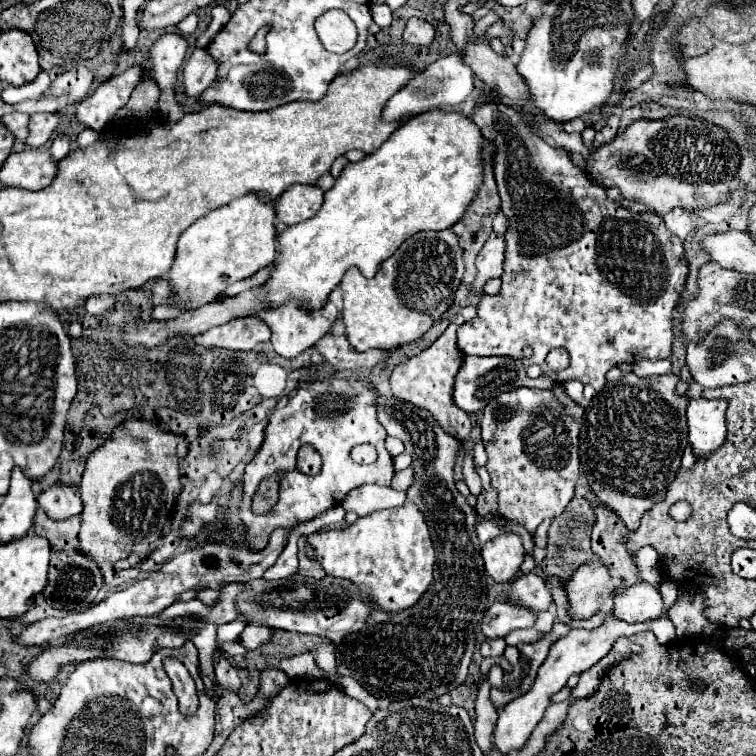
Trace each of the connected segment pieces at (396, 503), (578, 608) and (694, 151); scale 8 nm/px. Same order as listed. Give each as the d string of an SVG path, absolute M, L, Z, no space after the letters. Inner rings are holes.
M364 485L350 493L346 501L340 505L344 511L354 511L360 517L378 511L378 509L392 509L400 507L406 500L406 492L394 491L390 487L378 487L378 485Z
M584 563L566 583L570 613L576 619L588 619L594 613L600 613L602 605L612 599L610 571L604 563Z
M672 115L664 119L634 121L610 143L598 147L598 151L586 161L586 171L592 175L594 181L602 183L604 187L620 187L622 197L644 201L650 207L650 211L668 213L680 207L692 213L700 209L710 209L730 195L732 181L736 179L738 173L738 165L740 165L738 145L730 139L724 127L708 123L706 119L700 117Z

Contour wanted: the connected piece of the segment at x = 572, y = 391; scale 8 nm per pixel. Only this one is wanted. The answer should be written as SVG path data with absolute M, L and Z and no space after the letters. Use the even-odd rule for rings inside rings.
M566 381L564 387L566 387L566 393L568 393L574 401L578 401L578 403L586 403L584 397L582 397L582 387L584 387L584 385L582 385L580 381Z

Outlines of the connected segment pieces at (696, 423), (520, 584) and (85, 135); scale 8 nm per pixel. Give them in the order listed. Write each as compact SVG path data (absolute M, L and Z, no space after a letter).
M692 399L688 403L688 427L690 427L690 445L696 457L704 457L726 439L726 401L710 401L710 399Z
M528 573L528 575L522 575L520 579L516 579L516 583L510 587L508 599L516 605L530 607L536 613L546 611L554 603L546 581L536 573Z
M85 128L78 134L76 147L88 147L98 139L98 133L94 129Z

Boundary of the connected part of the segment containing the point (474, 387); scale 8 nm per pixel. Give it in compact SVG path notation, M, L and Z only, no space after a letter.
M466 357L464 359L464 367L458 371L456 375L456 383L454 383L454 403L468 411L468 413L476 413L480 411L490 399L494 399L496 395L516 389L516 387L538 388L542 390L550 390L556 385L554 381L550 381L548 377L541 375L537 379L526 377L526 369L518 359L508 359L508 357Z

